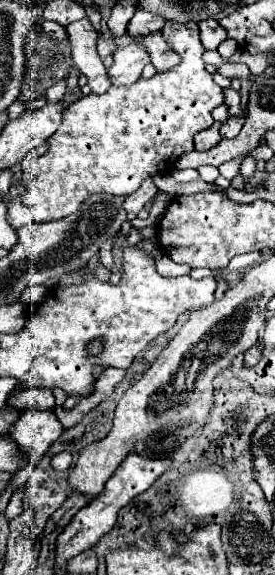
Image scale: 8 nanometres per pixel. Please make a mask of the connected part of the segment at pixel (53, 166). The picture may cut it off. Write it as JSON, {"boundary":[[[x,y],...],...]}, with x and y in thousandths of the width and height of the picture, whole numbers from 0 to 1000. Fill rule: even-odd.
{"boundary":[[[611,35],[582,56],[604,77],[655,94],[647,115],[604,125],[567,125],[538,139],[516,136],[465,153],[400,153],[364,167],[298,167],[233,191],[218,223],[182,237],[182,243],[167,243],[175,261],[109,285],[109,299],[87,304],[95,334],[73,344],[95,358],[109,358],[124,386],[211,383],[280,370],[295,355],[335,337],[400,339],[400,344],[473,341],[509,327],[524,310],[618,299],[655,268],[705,261],[705,233],[778,216],[764,195],[815,177],[815,163],[807,153],[771,139],[771,129],[742,118],[735,94],[749,83],[720,70],[720,45],[705,38],[655,42]]]}

